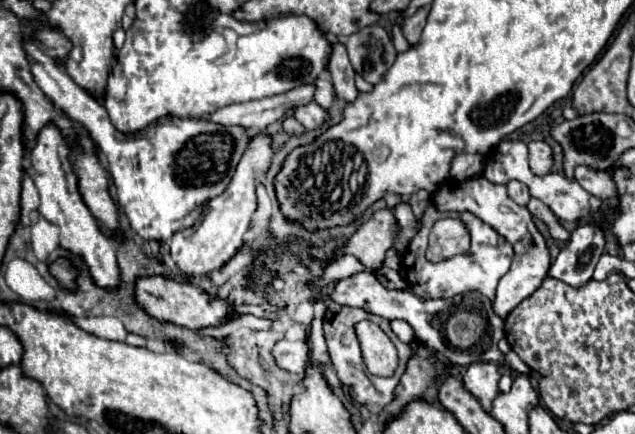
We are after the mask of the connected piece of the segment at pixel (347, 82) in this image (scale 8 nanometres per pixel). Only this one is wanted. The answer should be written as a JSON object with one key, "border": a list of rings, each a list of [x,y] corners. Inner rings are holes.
{"border":[[[334,43],[334,47],[332,47],[328,71],[332,75],[332,85],[334,85],[336,95],[344,103],[354,103],[354,99],[358,97],[358,89],[354,85],[354,69],[348,61],[346,47],[342,43]]]}

